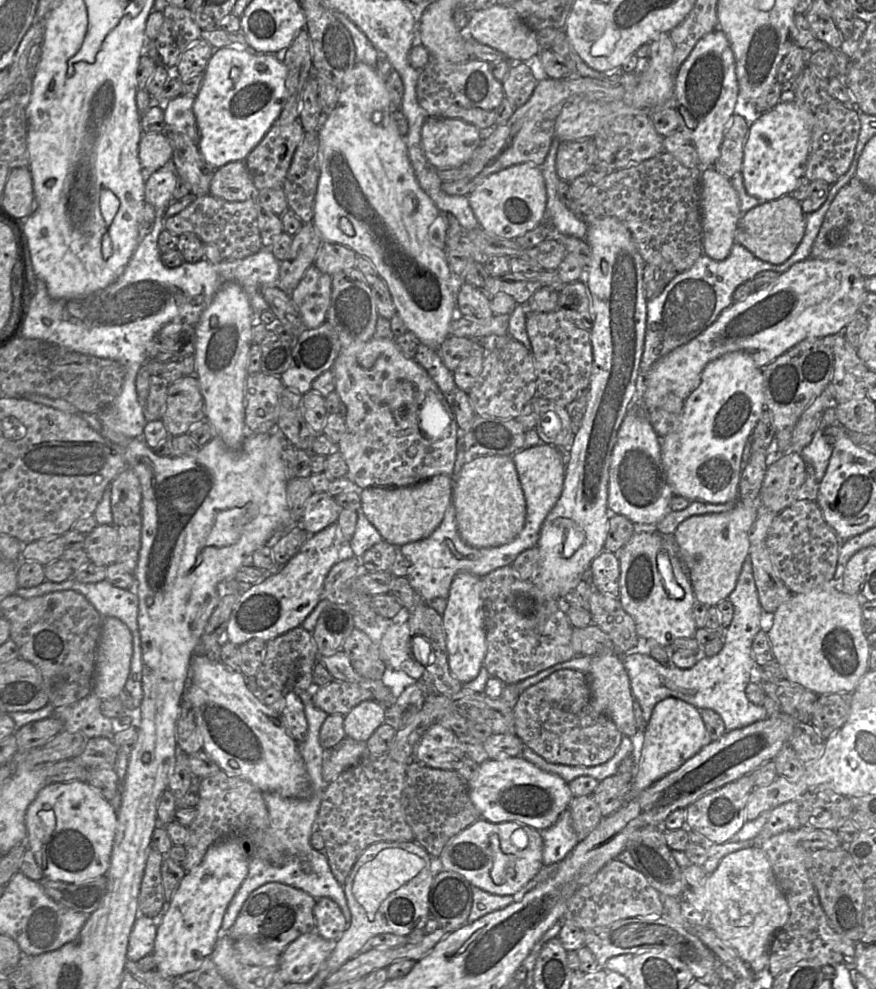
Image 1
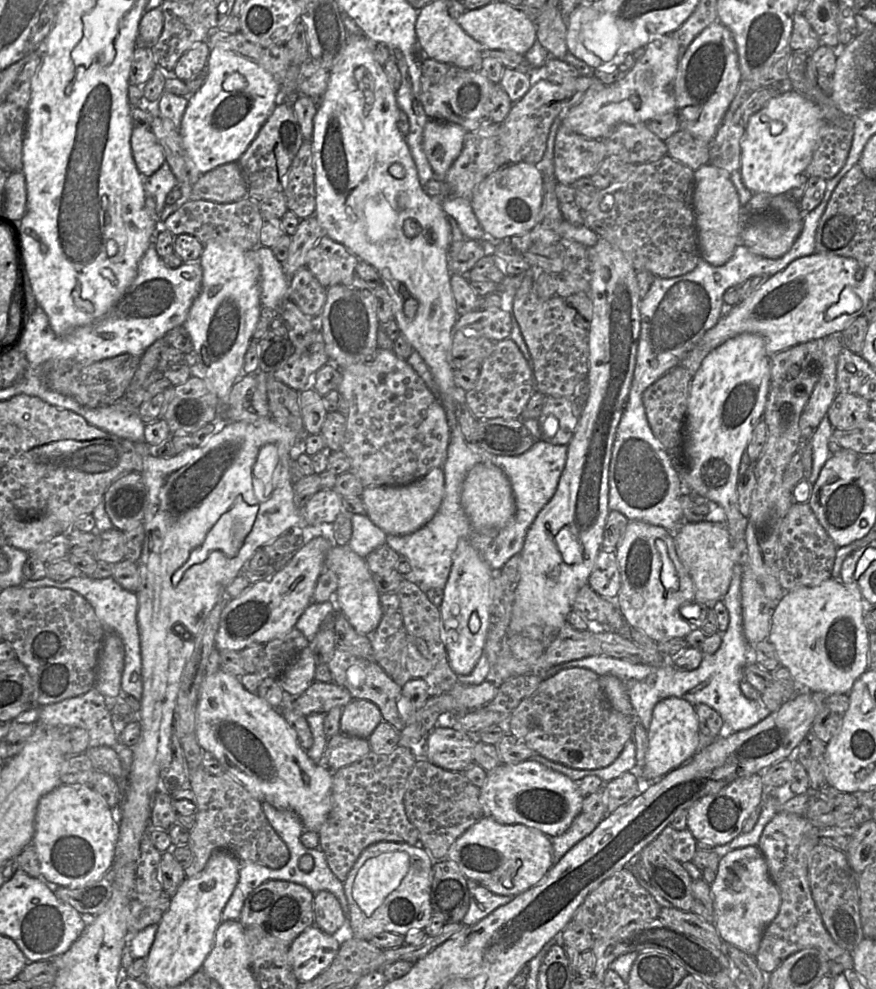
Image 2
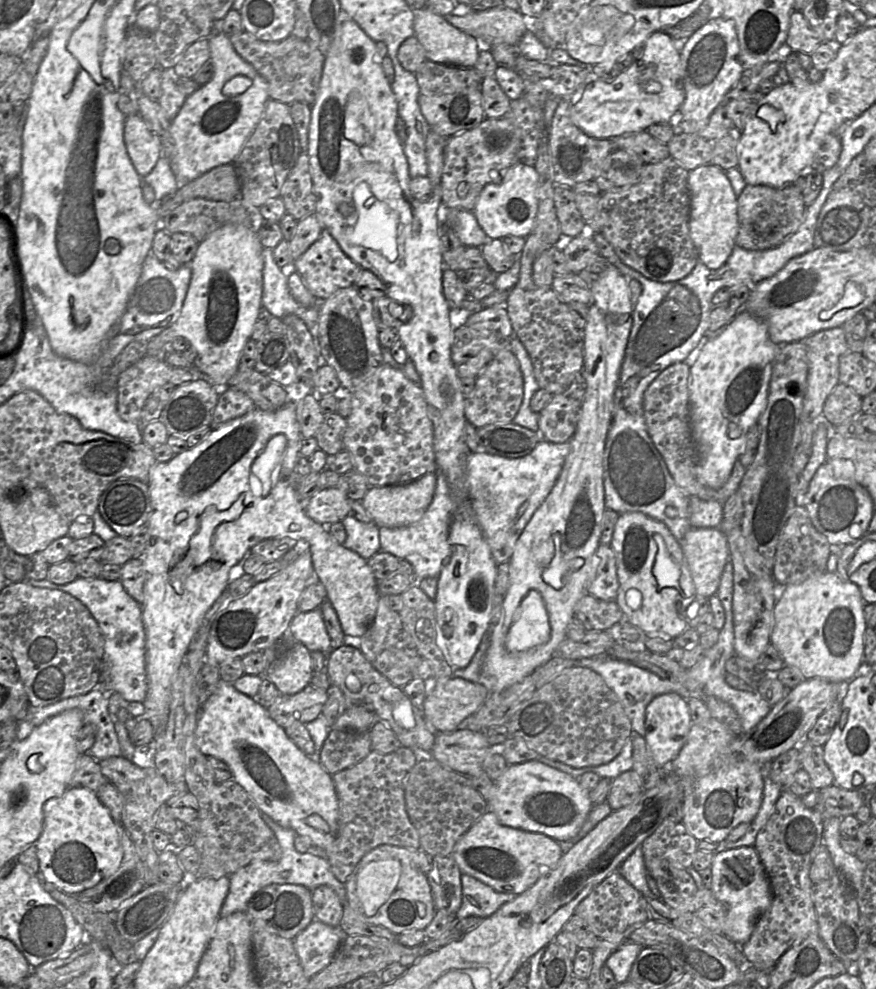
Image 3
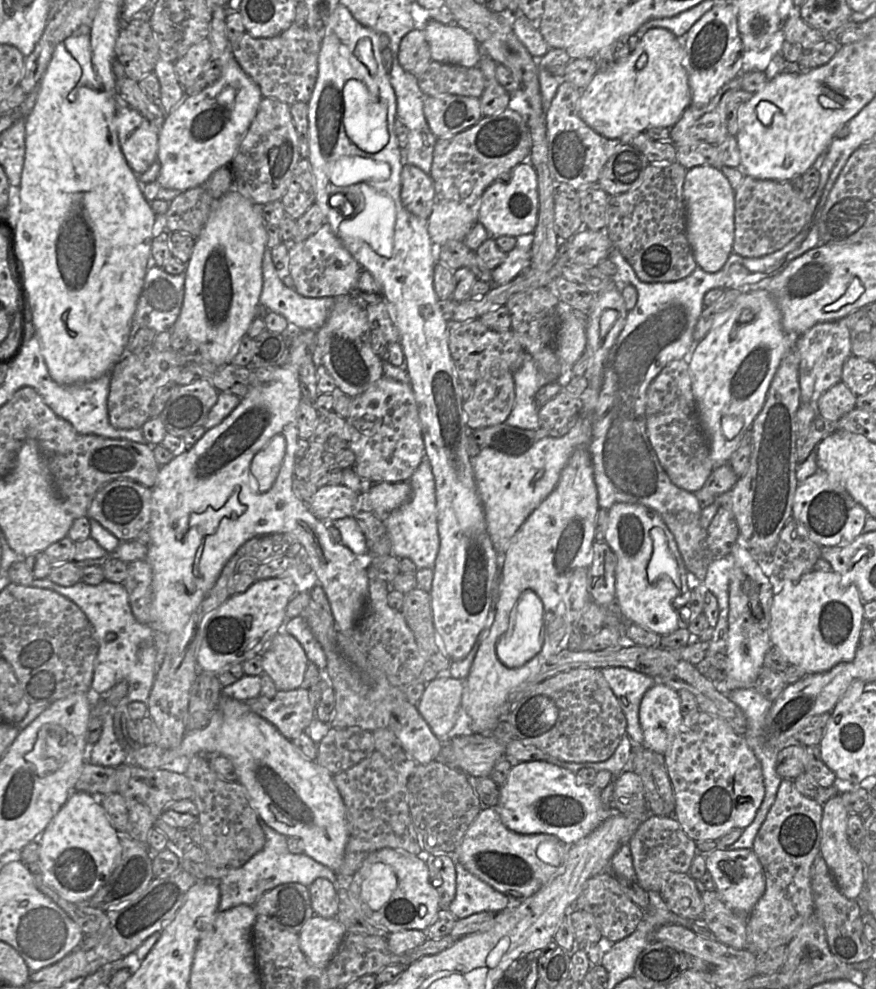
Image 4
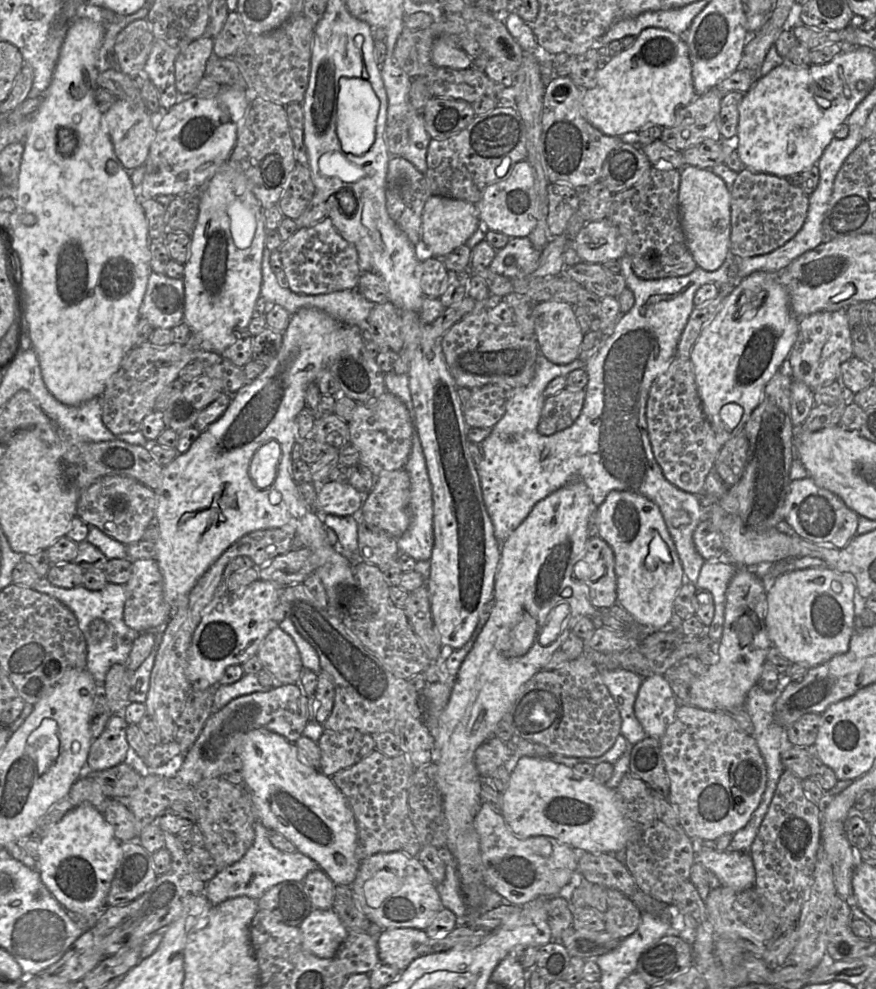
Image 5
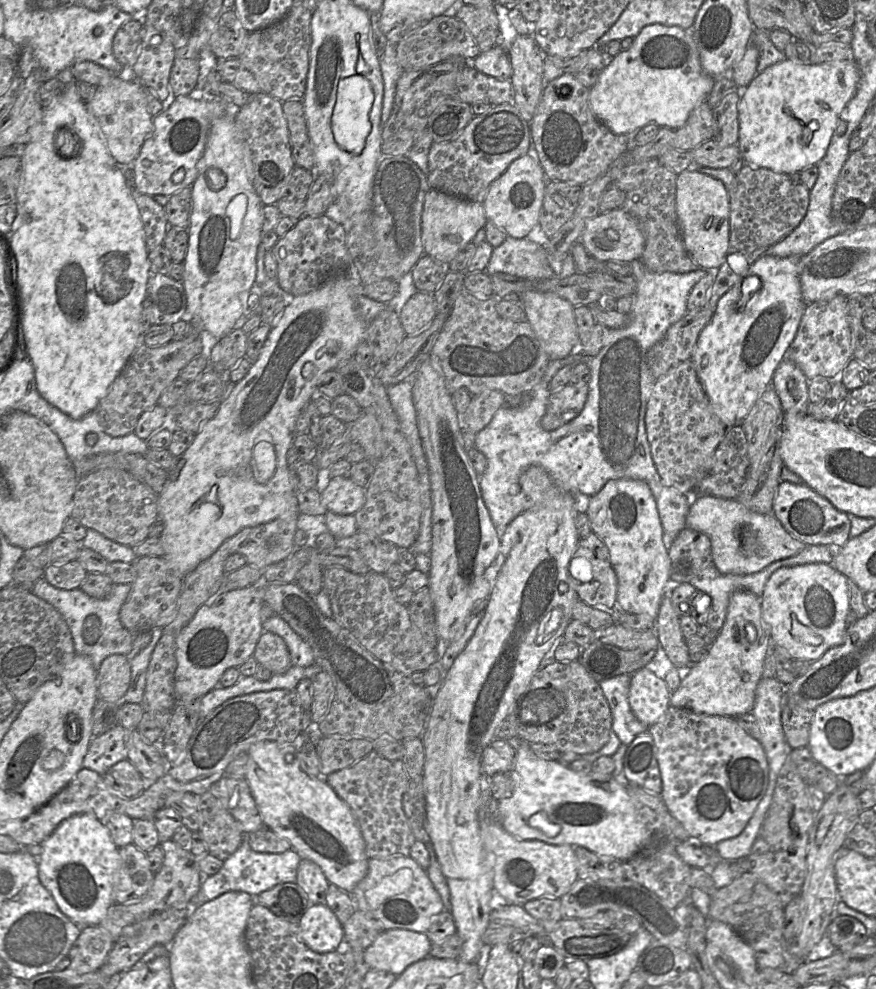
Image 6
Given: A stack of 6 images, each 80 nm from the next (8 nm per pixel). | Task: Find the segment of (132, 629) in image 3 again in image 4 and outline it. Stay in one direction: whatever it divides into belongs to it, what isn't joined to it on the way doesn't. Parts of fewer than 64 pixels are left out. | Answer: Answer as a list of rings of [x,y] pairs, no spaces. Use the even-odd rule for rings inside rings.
[[[44,578],[44,579],[34,579],[31,583],[31,586],[35,588],[52,590],[66,597],[67,599],[74,602],[87,616],[89,622],[91,623],[94,629],[95,638],[99,644],[99,650],[98,650],[98,654],[97,654],[97,657],[95,659],[95,664],[94,664],[94,675],[93,675],[92,686],[91,686],[92,689],[95,690],[98,694],[103,694],[107,692],[108,690],[110,690],[112,687],[114,687],[117,683],[121,681],[126,681],[128,683],[127,698],[129,702],[133,702],[133,701],[145,702],[147,706],[149,694],[151,692],[151,689],[152,689],[155,677],[156,677],[156,673],[158,670],[158,651],[157,651],[157,646],[155,643],[155,630],[152,625],[142,624],[136,620],[136,618],[134,617],[132,613],[128,594],[127,594],[124,584],[123,583],[112,583],[112,582],[104,580],[102,583],[98,585],[89,585],[89,584],[79,581],[78,583],[76,583],[75,585],[71,587],[65,587],[65,586],[60,586],[60,585],[55,584],[49,578]]]

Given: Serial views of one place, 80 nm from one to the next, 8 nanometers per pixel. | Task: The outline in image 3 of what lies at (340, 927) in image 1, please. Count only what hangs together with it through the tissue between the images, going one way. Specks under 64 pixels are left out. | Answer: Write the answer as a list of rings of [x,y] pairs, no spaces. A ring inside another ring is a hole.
[[[321,885],[312,890],[311,895],[315,919],[332,927],[340,927],[343,906],[335,890]]]

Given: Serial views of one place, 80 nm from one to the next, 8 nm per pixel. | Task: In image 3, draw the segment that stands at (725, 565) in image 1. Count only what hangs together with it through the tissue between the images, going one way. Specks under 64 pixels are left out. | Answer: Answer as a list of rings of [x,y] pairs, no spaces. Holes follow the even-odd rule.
[[[691,528],[679,542],[696,594],[716,595],[725,565],[730,561],[728,540],[720,528]]]

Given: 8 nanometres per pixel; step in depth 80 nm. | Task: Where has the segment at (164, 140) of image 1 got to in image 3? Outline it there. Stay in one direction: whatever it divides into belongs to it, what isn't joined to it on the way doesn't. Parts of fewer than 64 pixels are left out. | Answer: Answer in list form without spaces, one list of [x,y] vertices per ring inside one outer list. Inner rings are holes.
[[[132,115],[125,118],[124,142],[137,173],[146,177],[162,156],[160,138],[139,115]]]

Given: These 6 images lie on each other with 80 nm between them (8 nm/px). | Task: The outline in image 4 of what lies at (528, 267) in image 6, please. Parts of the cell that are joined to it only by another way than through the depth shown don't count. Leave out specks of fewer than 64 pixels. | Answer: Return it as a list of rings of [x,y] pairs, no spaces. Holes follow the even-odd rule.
[[[532,235],[515,237],[517,245],[506,253],[505,261],[492,270],[493,286],[507,284],[531,265]]]

